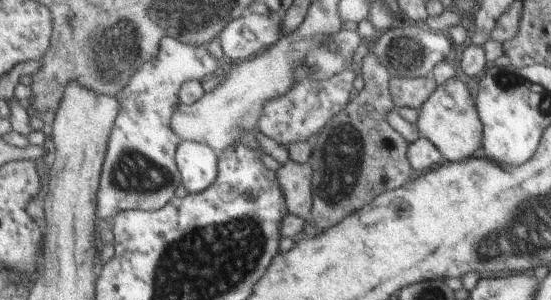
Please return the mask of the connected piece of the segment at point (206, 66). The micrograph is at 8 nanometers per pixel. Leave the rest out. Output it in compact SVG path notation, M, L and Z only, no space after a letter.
M167 37L161 41L157 56L149 62L144 62L135 74L127 81L115 99L120 104L120 111L115 128L109 141L107 157L103 167L99 187L98 219L115 218L124 210L156 211L170 203L176 195L176 189L183 183L181 171L177 166L175 153L182 140L171 125L175 111L180 107L179 93L181 87L189 81L204 79L205 75L212 75L218 71L219 59L216 59L206 44L191 44L178 38Z

